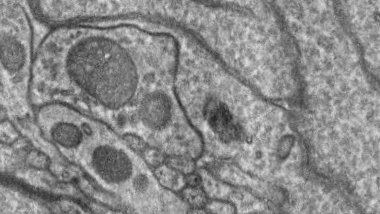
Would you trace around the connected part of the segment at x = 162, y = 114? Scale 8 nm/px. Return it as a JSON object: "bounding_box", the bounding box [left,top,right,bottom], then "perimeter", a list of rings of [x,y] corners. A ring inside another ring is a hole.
{"bounding_box":[29,25,205,165],"perimeter":[[[121,25],[113,28],[95,28],[86,26],[58,26],[54,27],[44,39],[35,53],[29,87],[29,100],[35,109],[49,103],[63,103],[77,110],[81,114],[108,125],[117,135],[135,135],[147,146],[161,151],[165,156],[186,156],[198,160],[198,165],[205,160],[203,141],[198,131],[190,124],[174,89],[175,70],[177,65],[177,44],[174,38],[164,34],[151,34],[134,26]]]}

